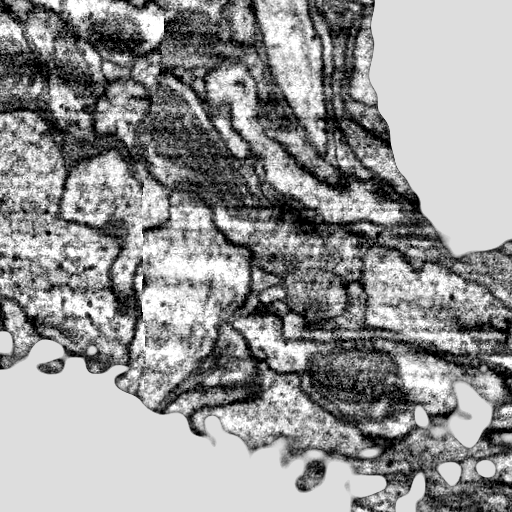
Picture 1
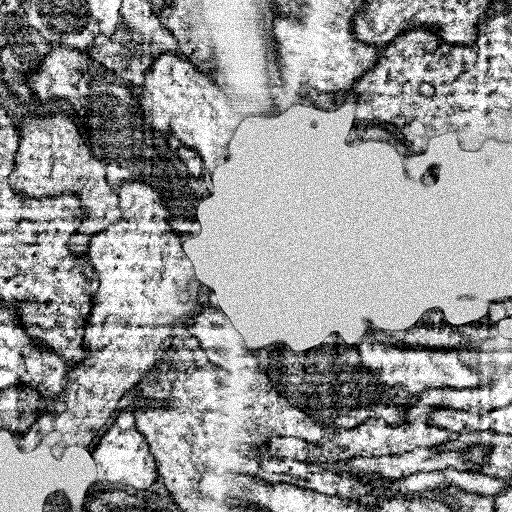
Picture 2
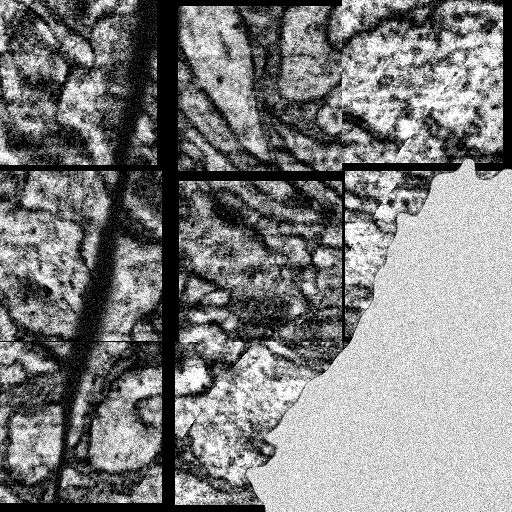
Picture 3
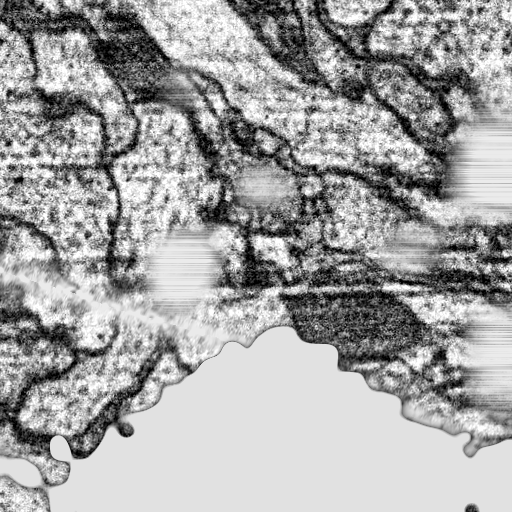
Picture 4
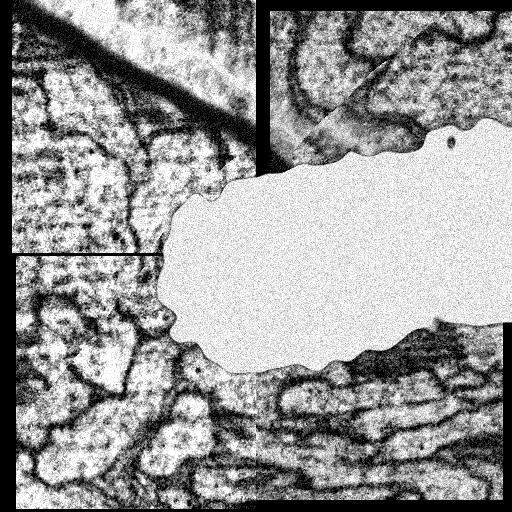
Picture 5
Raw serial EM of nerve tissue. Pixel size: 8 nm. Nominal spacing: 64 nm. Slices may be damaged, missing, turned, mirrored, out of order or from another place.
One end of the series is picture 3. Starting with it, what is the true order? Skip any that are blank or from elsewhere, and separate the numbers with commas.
3, 1, 2, 4, 5

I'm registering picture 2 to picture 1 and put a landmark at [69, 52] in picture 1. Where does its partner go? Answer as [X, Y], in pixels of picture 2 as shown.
[19, 30]

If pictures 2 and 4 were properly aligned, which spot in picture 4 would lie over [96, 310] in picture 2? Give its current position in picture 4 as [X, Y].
[116, 237]

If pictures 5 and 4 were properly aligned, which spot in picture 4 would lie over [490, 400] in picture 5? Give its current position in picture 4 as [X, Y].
[464, 398]

